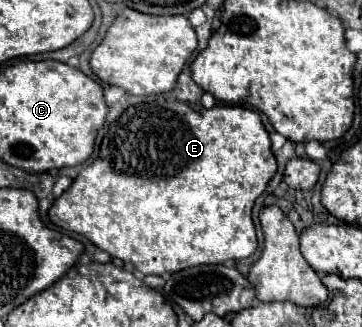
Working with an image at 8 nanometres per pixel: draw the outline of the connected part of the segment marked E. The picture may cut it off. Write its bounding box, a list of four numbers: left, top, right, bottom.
[49,100,277,274]

